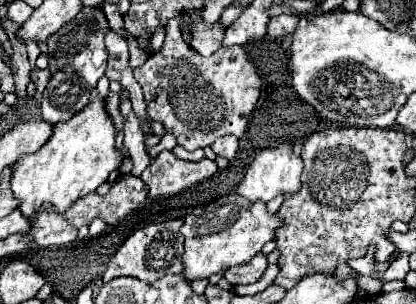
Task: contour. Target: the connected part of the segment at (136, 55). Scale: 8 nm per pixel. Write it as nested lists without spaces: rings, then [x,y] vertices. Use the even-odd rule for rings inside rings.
[[[128,36],[128,48],[130,48],[130,66],[132,68],[138,68],[138,66],[142,66],[148,60],[148,52],[138,46],[136,38]]]

